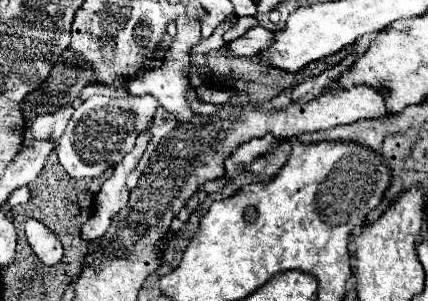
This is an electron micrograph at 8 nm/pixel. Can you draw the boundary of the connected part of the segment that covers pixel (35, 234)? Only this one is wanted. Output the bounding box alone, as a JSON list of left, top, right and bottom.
[24,219,63,264]

